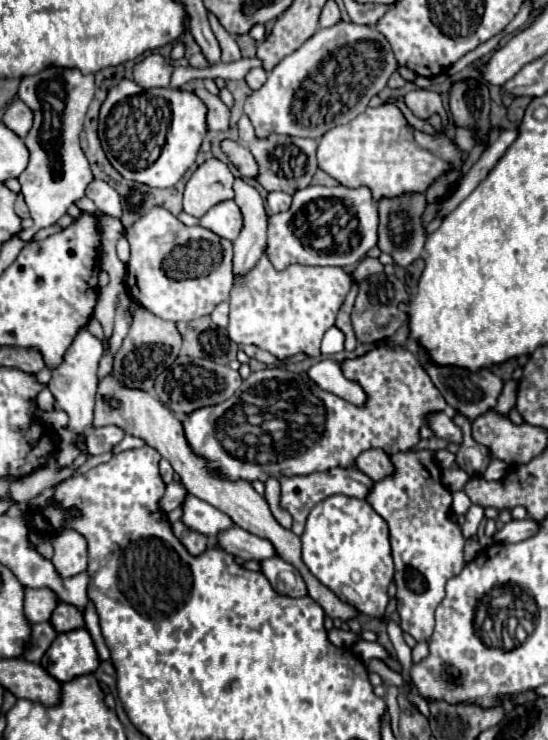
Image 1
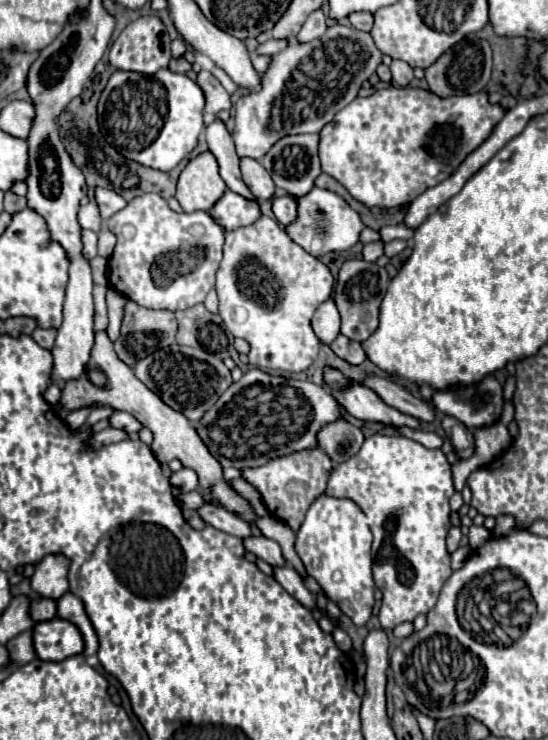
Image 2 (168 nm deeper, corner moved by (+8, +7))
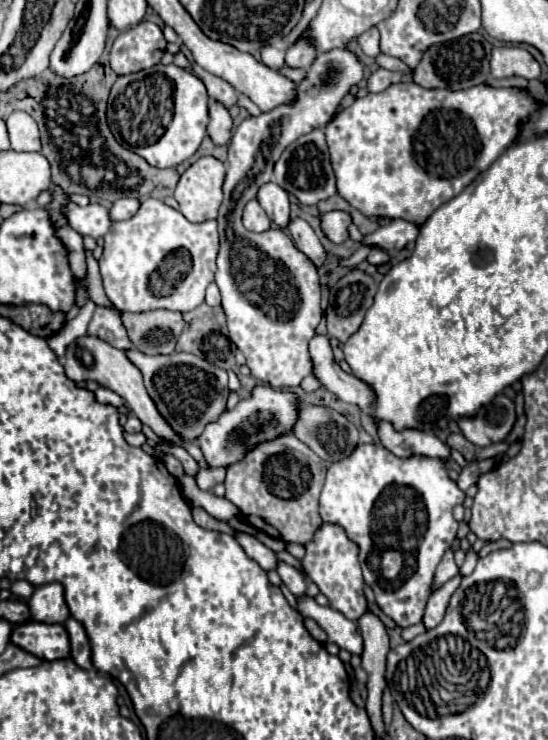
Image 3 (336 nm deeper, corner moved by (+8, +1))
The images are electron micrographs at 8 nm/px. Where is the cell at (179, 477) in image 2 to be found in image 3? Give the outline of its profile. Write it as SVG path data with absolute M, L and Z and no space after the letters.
M211 466L209 468L201 468L199 474L195 476L195 480L197 480L197 486L201 490L213 490L215 484L225 480L225 468L211 468Z

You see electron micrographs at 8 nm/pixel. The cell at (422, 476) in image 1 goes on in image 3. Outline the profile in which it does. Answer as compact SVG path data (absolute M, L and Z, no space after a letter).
M361 444L347 458L333 462L327 468L327 480L319 500L319 514L323 522L339 524L347 538L359 546L363 580L375 592L377 606L383 610L383 614L393 618L399 628L407 628L421 622L423 618L437 564L457 536L457 520L453 518L453 508L463 504L463 500L465 492L459 490L459 486L449 478L445 462L437 462L435 458L425 456L403 460L383 446Z

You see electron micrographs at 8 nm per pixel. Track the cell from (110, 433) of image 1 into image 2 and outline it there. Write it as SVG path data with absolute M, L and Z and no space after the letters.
M115 411L109 418L111 426L127 430L131 436L137 436L143 425L137 421L131 414L122 411Z

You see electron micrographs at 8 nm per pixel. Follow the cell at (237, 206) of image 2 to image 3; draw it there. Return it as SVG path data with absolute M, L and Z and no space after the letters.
M257 200L249 202L243 210L243 224L251 232L265 232L271 228L271 220L267 218L265 210L259 206Z

